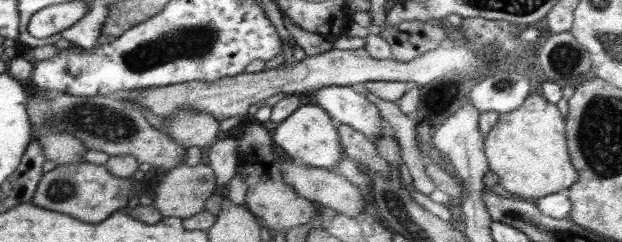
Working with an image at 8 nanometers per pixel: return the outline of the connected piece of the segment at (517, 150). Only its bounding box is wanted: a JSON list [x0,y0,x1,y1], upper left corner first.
[483,92,579,200]

